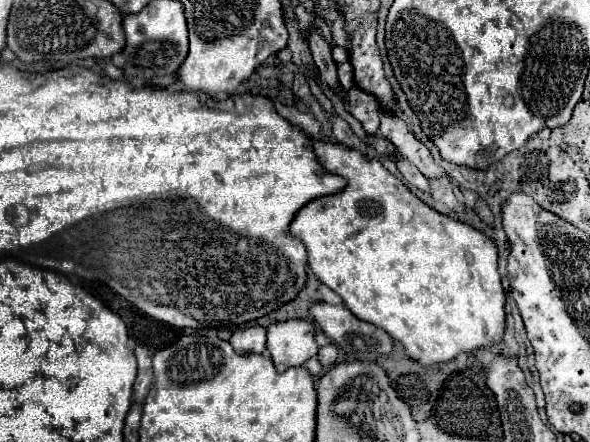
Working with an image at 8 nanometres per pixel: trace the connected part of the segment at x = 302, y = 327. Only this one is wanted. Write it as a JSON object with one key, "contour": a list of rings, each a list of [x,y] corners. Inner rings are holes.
{"contour":[[[305,320],[277,322],[267,328],[267,350],[277,372],[285,372],[291,366],[303,366],[305,360],[317,354],[313,332],[315,328]]]}

